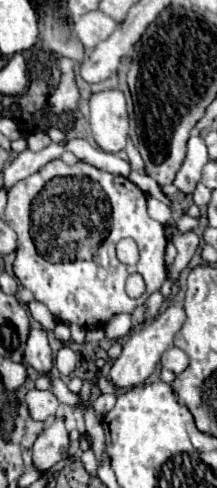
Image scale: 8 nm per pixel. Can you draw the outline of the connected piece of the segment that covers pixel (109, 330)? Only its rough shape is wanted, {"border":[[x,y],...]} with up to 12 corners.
{"border":[[116,314],[104,324],[112,340],[132,330],[130,314]]}

